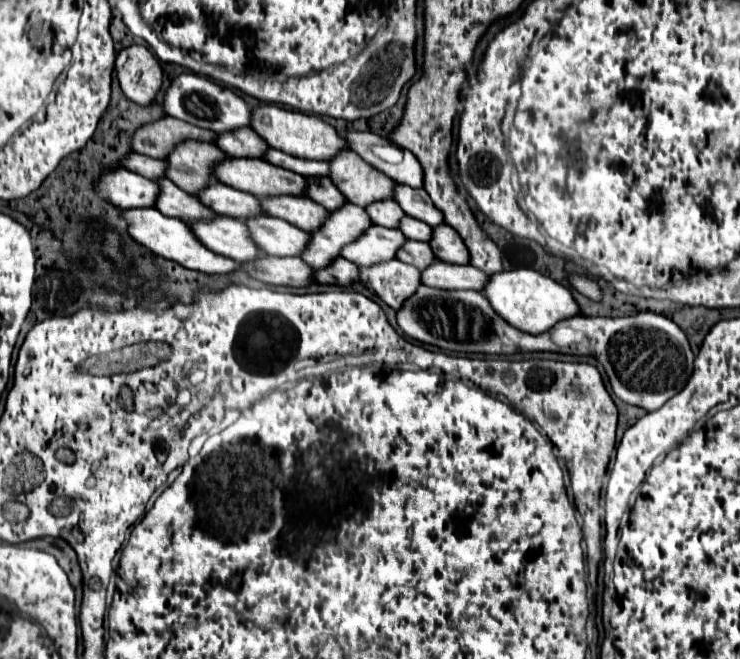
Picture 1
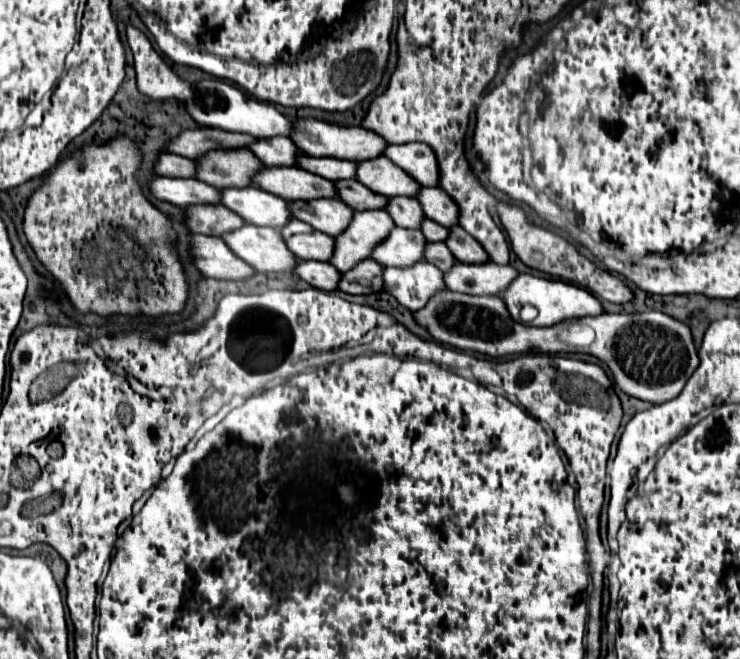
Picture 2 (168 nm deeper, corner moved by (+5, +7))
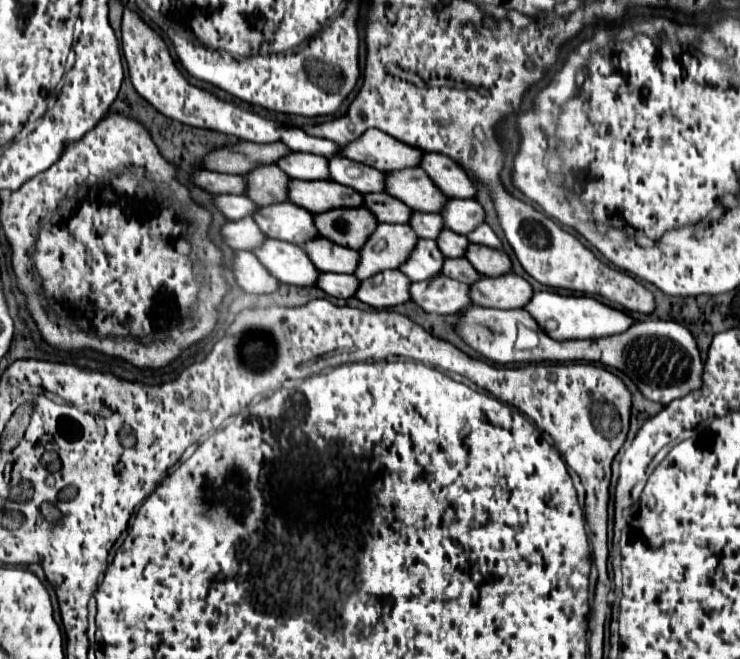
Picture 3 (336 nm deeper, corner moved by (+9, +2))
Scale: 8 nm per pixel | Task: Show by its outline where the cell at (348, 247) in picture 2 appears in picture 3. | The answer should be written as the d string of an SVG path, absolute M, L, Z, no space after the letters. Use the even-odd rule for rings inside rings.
M378 223L364 247L358 249L360 259L354 275L358 279L368 279L378 271L398 269L406 261L416 241L418 235L408 225Z

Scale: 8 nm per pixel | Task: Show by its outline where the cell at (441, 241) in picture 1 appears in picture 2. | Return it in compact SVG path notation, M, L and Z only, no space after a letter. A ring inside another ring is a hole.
M452 226L450 228L450 238L446 240L446 246L452 250L452 254L456 256L458 262L464 262L464 264L484 264L484 262L490 262L490 256L480 246L480 242L476 238L472 238L460 226Z

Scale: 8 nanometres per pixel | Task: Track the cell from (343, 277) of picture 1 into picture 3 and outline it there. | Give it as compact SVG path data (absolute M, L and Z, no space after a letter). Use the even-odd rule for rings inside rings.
M390 269L360 281L356 297L374 309L384 309L408 301L408 285L410 279L406 275L396 269Z

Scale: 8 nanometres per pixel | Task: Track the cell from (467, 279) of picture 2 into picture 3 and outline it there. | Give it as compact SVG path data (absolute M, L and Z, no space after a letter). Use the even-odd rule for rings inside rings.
M504 273L498 277L482 277L470 285L468 295L474 305L496 309L520 309L528 303L532 287L516 273Z

